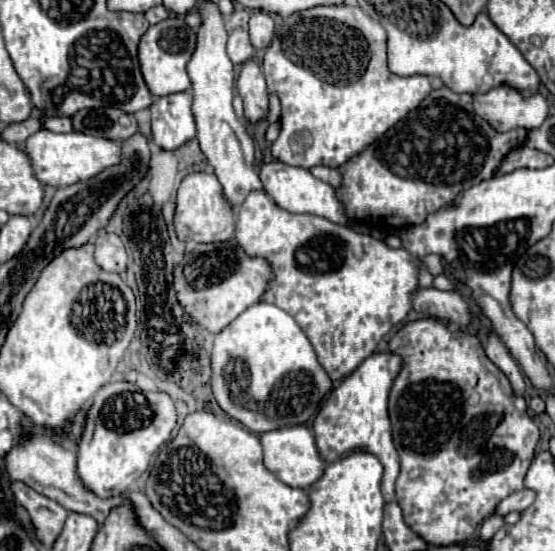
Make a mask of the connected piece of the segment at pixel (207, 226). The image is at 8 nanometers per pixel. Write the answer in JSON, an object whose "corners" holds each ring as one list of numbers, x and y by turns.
{"corners":[[197,171,183,177,179,191,177,191,177,207,173,215,173,227,177,233,177,239,181,241,195,241,195,243,217,243,217,241,229,241,235,231,235,217,231,205,223,201,221,185,215,175]]}

